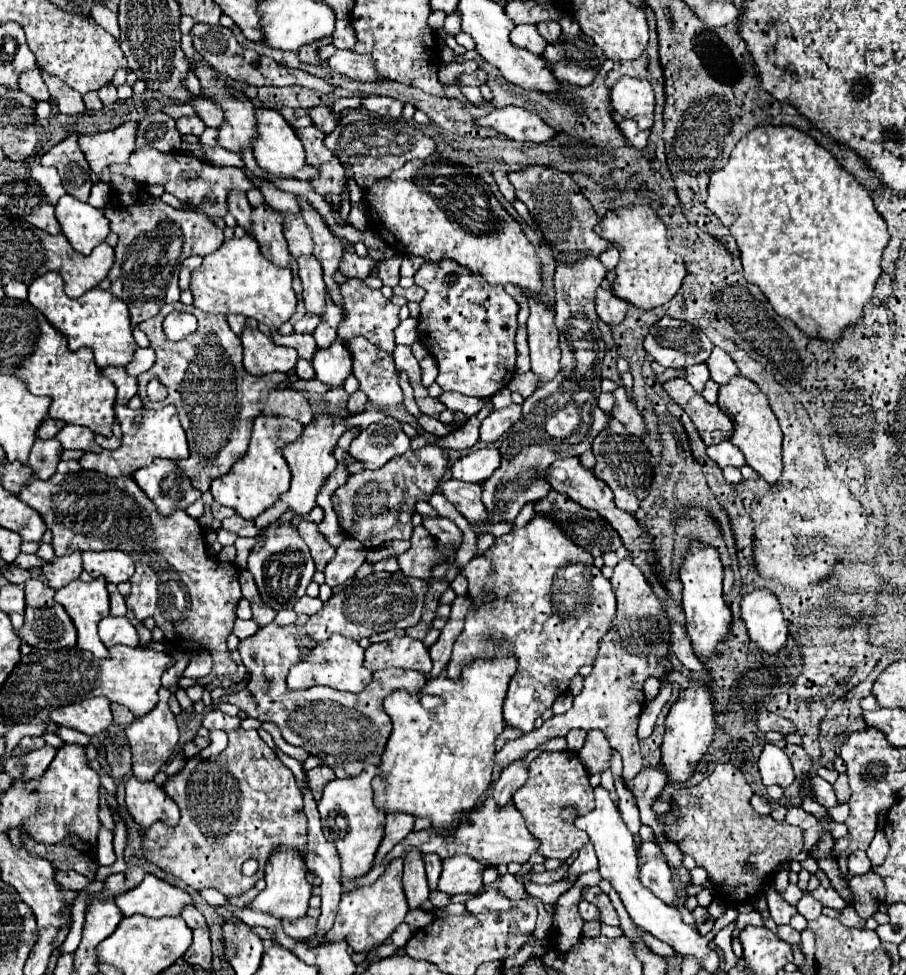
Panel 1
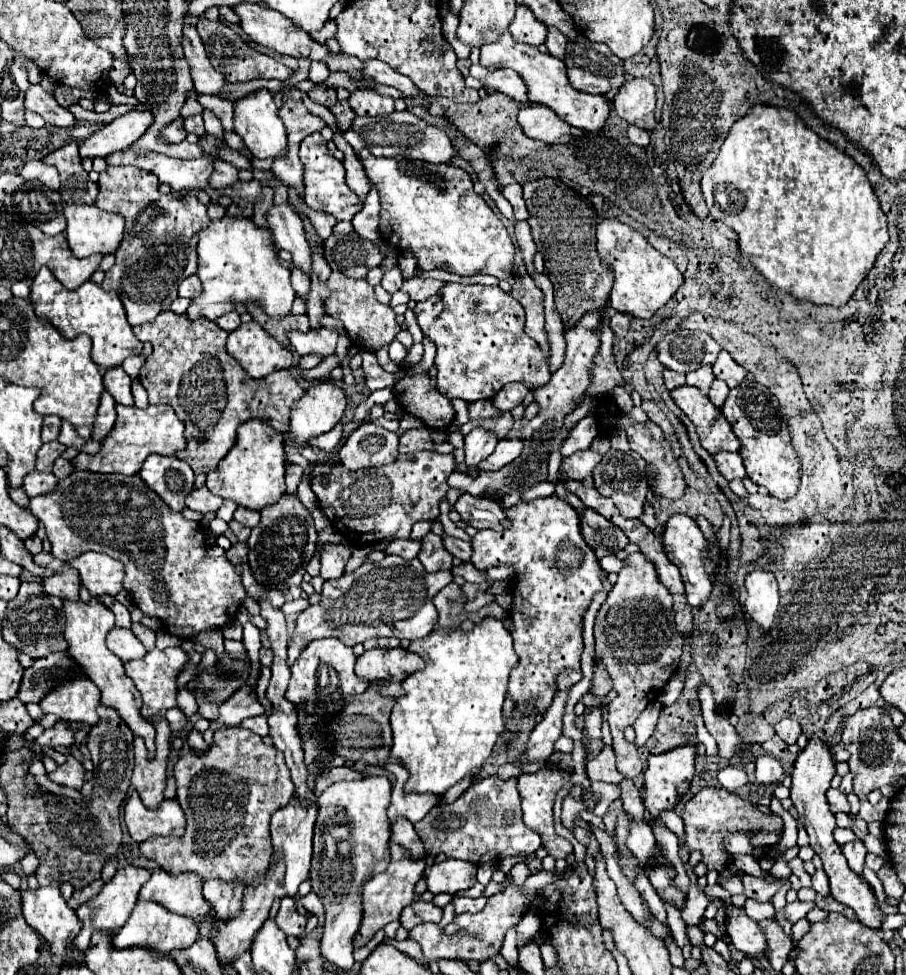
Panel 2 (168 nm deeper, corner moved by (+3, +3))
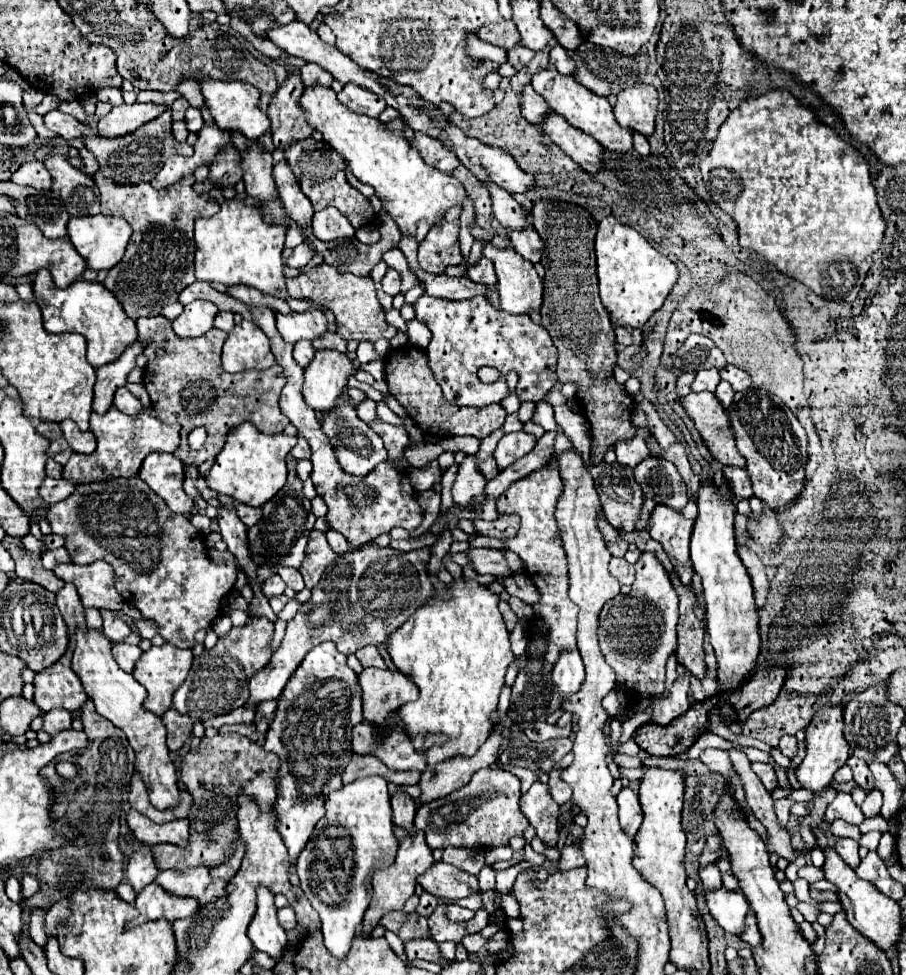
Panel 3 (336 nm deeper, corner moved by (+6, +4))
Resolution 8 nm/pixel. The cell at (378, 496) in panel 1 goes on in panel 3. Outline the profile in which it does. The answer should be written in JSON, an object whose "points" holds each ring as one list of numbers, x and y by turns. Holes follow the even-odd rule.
{"points":[[197,281,193,283,193,287,185,287,179,295,179,303,187,305,191,301,211,301,217,305,219,311,231,311,231,313,239,313,243,319,251,319,253,323,257,323,263,333,269,337,271,341,271,351,275,355,275,361,283,367,285,377,287,377,287,385,281,393,279,399,279,407,283,411,283,415,289,417,289,421,297,427,297,431,309,441,311,447,311,463,313,463,313,485,317,495,321,495,329,507,327,513,327,527,341,533,347,543,351,547,359,547,375,537,379,537,381,533,389,533,393,527,403,527,407,531,413,531,415,527,419,527,421,519,423,519,423,511,417,503,417,493,413,489,413,485,409,483,409,477,401,471,397,471,393,465,389,465,387,461,377,465,377,469,373,469,369,475,365,477,355,477,355,475,347,475,335,459,333,447,329,445,329,437,319,429,319,419,317,413,301,399,301,387,303,387,303,369,295,363,293,359,293,345,289,345,287,341,281,339,277,327,275,327,275,313,271,309,263,309,263,307,245,307,245,303,233,299,227,293,219,293,215,291,209,283]]}

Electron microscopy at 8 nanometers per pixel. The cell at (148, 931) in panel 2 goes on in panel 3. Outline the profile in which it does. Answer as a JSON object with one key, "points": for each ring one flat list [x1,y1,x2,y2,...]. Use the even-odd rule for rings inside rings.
{"points":[[153,881,137,895,135,907,139,909,139,917,127,925,129,929,143,925,147,921,161,919,161,917,165,917,167,921,189,917,197,911,199,903,197,903,197,899,169,895,167,891,161,891,161,887,157,887,157,883]]}

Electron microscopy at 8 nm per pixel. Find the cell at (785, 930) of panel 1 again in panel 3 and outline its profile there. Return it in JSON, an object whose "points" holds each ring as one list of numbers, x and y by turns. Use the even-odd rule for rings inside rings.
{"points":[[751,911,745,917,745,931,739,935,739,939,749,943,751,947,761,945,761,935,759,935,759,929,757,929,757,919,755,919,755,915]]}

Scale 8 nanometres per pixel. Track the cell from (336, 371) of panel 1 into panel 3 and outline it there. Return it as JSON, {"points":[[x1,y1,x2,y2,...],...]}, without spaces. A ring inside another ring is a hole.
{"points":[[311,307,305,313,291,313,291,315,275,313,275,321,277,331,287,343,297,343,301,339,313,341,315,337,327,331,327,319,317,307]]}

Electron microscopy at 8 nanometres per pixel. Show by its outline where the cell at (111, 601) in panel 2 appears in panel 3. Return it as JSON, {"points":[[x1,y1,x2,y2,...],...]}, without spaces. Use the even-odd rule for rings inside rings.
{"points":[[101,611,101,617,103,617,103,633,113,643,121,643,125,637,131,635,131,629,127,627,127,623,123,623,117,617,117,613,113,613,113,611]]}

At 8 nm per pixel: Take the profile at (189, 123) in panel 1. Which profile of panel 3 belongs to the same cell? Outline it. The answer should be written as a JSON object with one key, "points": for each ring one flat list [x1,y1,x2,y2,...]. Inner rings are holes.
{"points":[[189,107,189,109,187,109,187,115,185,115,185,123,187,123,187,129,189,129,191,133,197,133,197,131,203,127,201,111,195,109,195,107]]}

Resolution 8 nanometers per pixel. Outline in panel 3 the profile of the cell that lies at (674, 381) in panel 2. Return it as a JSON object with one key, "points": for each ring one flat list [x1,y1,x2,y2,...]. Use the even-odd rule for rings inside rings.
{"points":[[681,373,681,375,677,377,677,393,679,393,681,397,685,397,685,395,691,393,691,383,693,383,693,379,695,379,695,373]]}

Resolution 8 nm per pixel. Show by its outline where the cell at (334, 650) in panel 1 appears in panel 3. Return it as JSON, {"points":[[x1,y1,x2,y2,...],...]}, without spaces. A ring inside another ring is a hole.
{"points":[[319,643,313,647,301,667,291,675,289,683,285,685,281,699,277,699,277,709,273,715,273,721,269,725,269,731,265,735,265,751,275,753,279,757,279,777,277,777,277,801,275,801,275,813,279,817,277,829,289,849,289,855,293,863,297,861,299,853,303,851,305,843,311,837,311,831,315,829,317,821,325,815,325,799,331,791,341,789,343,781,341,775,351,761,353,749,351,749,351,737,353,727,363,721,361,715,361,685,357,681,357,673,347,667,347,657,337,651,335,643]]}

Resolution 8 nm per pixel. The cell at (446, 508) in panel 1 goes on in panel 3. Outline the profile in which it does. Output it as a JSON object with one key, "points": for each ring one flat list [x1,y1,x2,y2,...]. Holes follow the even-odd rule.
{"points":[[467,455,465,461,459,465,459,471,453,483,453,501,467,509,473,509,487,501,485,479,477,471,477,461,473,455]]}

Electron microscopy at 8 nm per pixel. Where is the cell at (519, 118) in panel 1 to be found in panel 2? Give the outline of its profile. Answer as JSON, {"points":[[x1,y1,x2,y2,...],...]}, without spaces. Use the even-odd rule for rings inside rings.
{"points":[[532,104,518,110,518,124,522,126,528,138,540,140,544,144,568,144,574,138,582,136,584,130,578,130,562,122,550,108,542,104]]}

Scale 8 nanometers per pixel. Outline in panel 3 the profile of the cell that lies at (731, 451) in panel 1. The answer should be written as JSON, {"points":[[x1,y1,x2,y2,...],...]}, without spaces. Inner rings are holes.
{"points":[[723,467,723,473,735,493,737,499,751,499,753,491,751,491,751,479,747,475,745,469,739,467]]}

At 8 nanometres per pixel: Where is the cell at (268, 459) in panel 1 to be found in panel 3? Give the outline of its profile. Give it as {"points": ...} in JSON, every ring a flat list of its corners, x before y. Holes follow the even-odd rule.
{"points":[[241,423,229,437,223,451,217,455,215,465,205,475,207,485,223,495,233,497,237,503,263,507,287,481,285,457,295,447,297,436,284,434,266,435,251,423]]}

